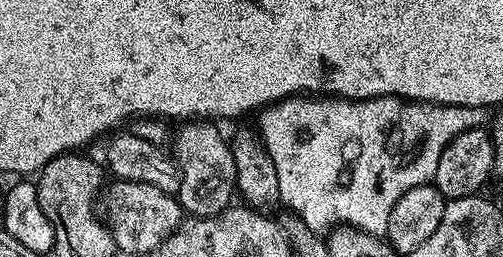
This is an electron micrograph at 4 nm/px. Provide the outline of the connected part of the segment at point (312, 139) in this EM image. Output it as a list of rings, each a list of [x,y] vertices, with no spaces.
[[[297,94],[267,105],[259,116],[258,135],[278,172],[279,199],[285,202],[291,213],[302,216],[306,226],[310,226],[310,230],[321,234],[327,233],[333,226],[351,226],[361,228],[363,232],[369,232],[372,236],[380,236],[388,231],[390,210],[394,210],[394,202],[398,202],[398,198],[402,198],[406,190],[414,190],[414,186],[433,183],[438,170],[438,158],[442,158],[442,150],[446,150],[448,143],[458,138],[458,134],[481,127],[485,123],[486,112],[483,108],[457,104],[431,104],[425,100],[406,100],[403,96],[372,96],[369,100],[348,100],[335,94]]]

